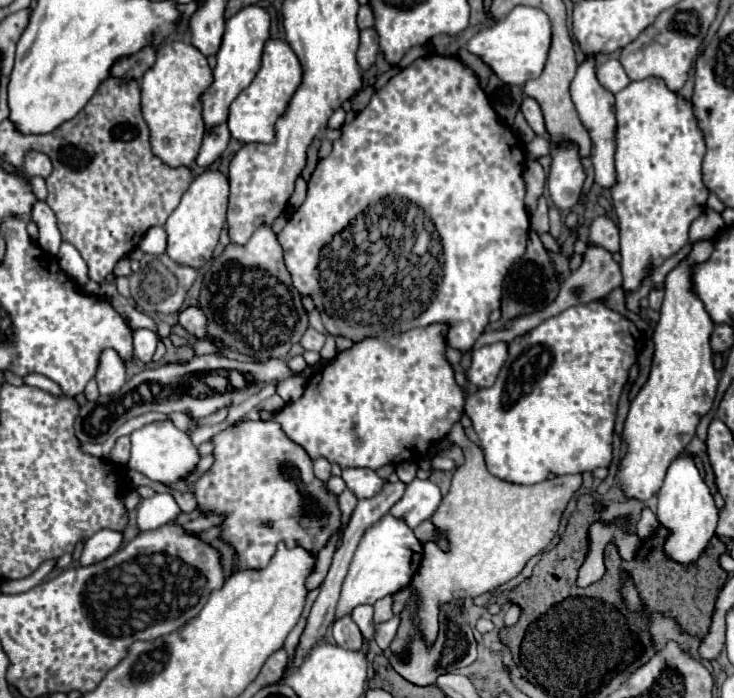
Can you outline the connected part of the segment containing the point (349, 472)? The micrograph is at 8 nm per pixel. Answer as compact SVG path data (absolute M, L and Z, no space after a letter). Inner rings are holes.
M344 468L342 470L342 480L346 482L346 488L358 500L376 496L384 488L384 482L386 482L370 468Z

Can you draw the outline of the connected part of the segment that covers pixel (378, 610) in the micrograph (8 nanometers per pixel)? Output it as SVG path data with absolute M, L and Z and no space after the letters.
M390 596L378 600L378 602L374 604L374 622L386 622L386 620L394 618L392 604L394 604L394 600L392 600Z

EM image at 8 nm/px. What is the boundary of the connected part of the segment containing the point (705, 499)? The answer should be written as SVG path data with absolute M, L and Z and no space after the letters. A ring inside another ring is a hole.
M682 454L670 464L664 484L658 492L656 518L662 526L668 528L668 538L664 542L666 558L672 558L682 566L692 566L692 562L696 562L696 558L700 558L700 554L708 546L718 524L718 508L698 468L692 464L692 454Z

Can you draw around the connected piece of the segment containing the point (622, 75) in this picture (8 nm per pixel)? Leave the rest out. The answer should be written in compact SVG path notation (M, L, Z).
M610 58L606 64L600 64L600 66L596 68L596 76L598 76L600 84L602 84L608 92L612 92L612 94L620 92L622 88L626 88L626 86L630 84L628 74L624 72L622 64L620 64L616 58Z

